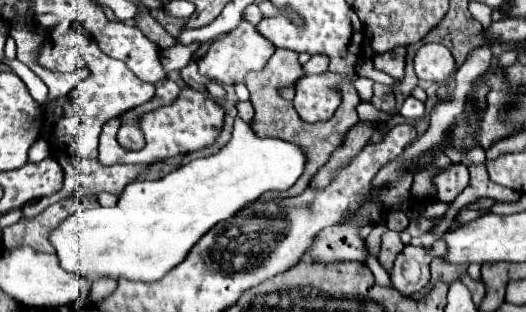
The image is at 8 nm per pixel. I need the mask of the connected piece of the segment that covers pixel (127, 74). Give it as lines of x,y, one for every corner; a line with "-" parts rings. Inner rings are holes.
79,35
77,41
79,41
77,47
81,51
81,57
85,59
85,65
89,67
91,75
73,89
71,93
73,101
65,107
65,113
61,121
55,125
51,135
51,157
55,157
59,165
63,165
63,173
65,173
63,189
51,197
43,197
23,205
23,217
37,217
37,213
43,213
49,205
75,195
75,191
81,195
89,195
89,193
97,195
101,191
119,195
127,183
131,183
135,177
139,177
145,171
145,167
139,165
101,167
97,161
97,141
99,141
99,127
103,127
105,121
119,117
123,111
149,101
155,95
155,87
135,77
123,61
111,59
105,53
101,53
101,49
93,39

